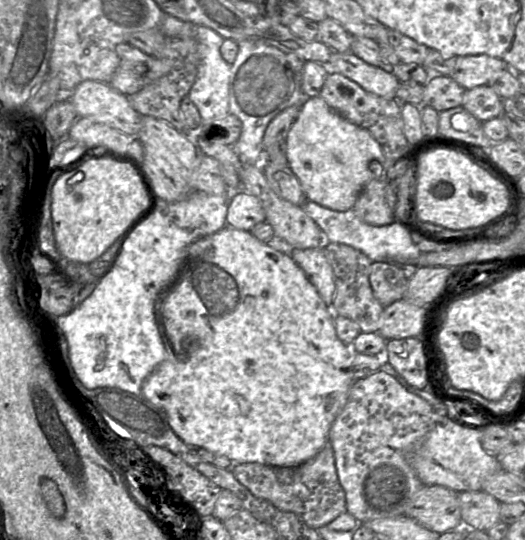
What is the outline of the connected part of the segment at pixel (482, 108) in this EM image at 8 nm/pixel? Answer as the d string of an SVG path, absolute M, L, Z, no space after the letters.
M489 85L466 89L462 107L481 122L501 116L504 112L503 99Z

